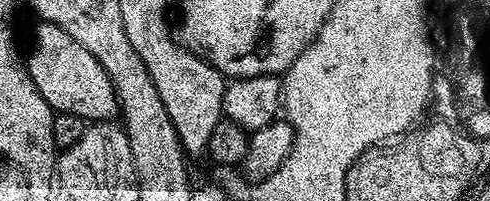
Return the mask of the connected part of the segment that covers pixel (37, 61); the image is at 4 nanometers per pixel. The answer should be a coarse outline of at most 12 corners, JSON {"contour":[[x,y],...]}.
{"contour":[[38,22],[27,66],[54,112],[118,114],[99,61],[59,25]]}

